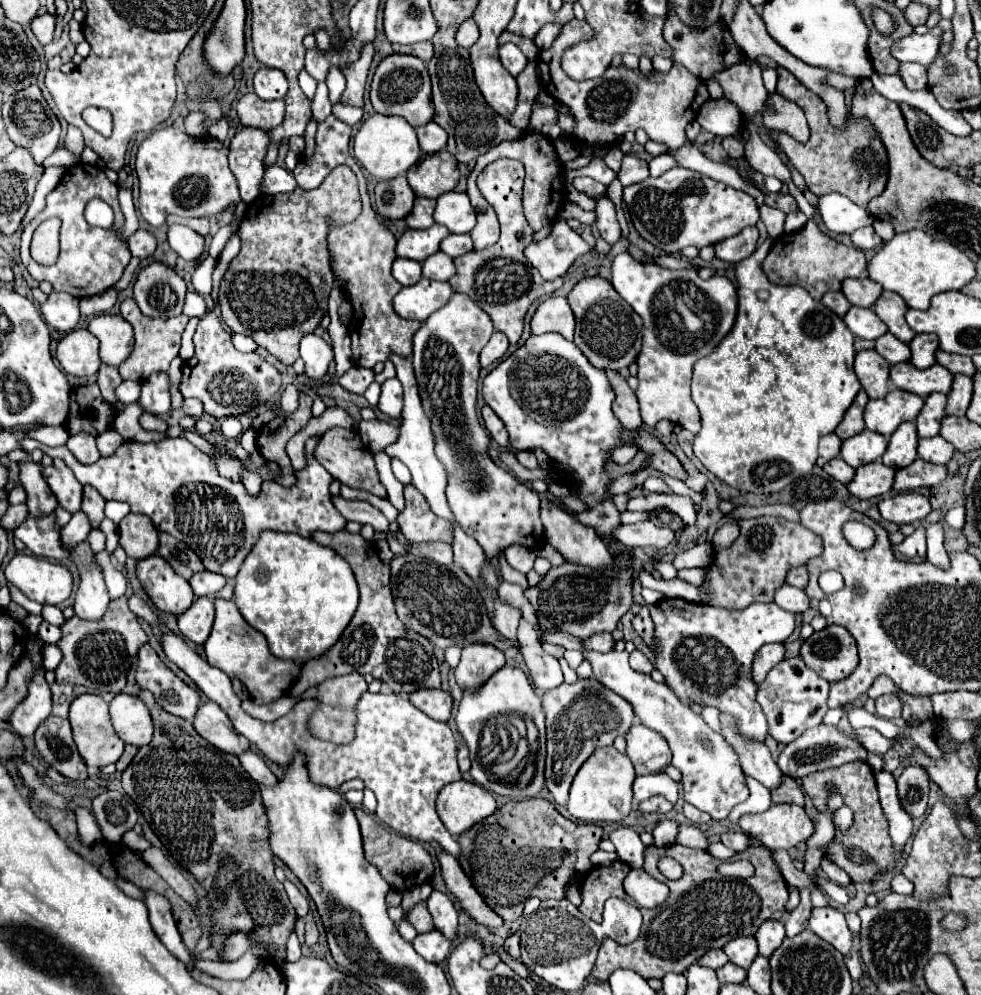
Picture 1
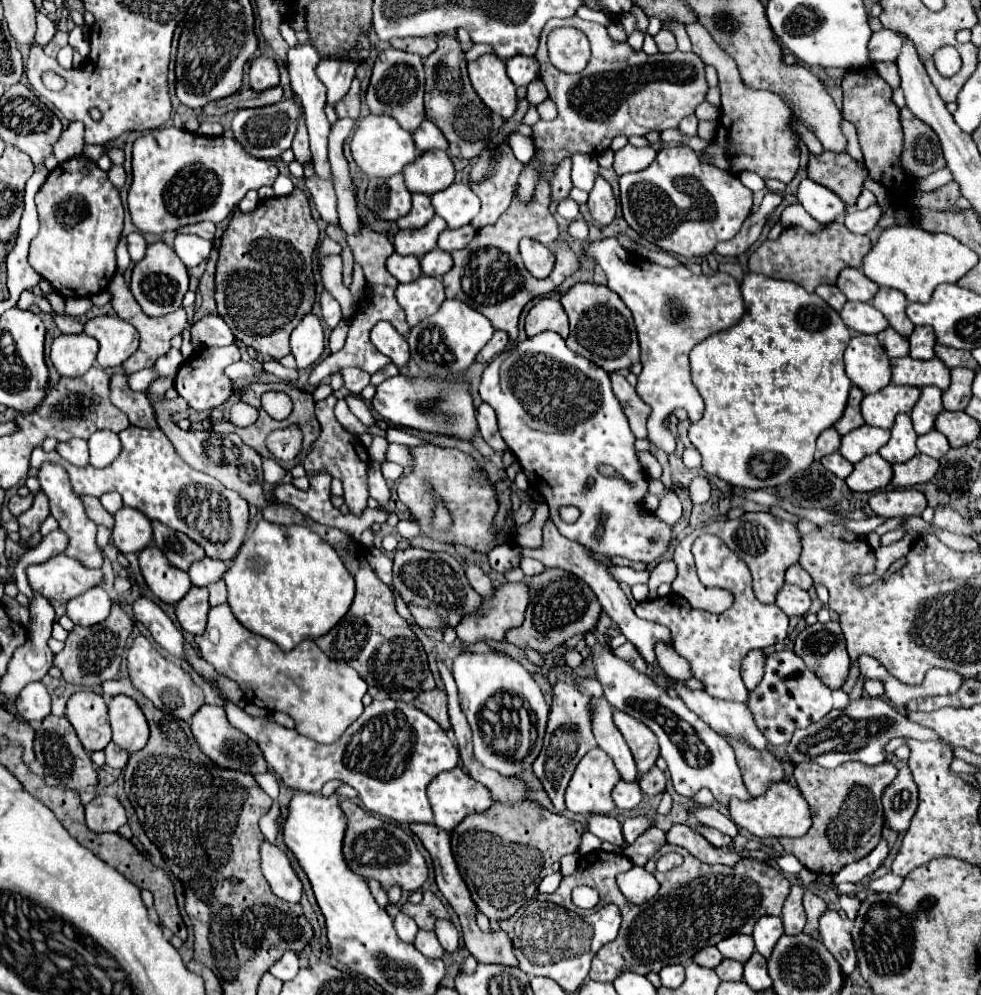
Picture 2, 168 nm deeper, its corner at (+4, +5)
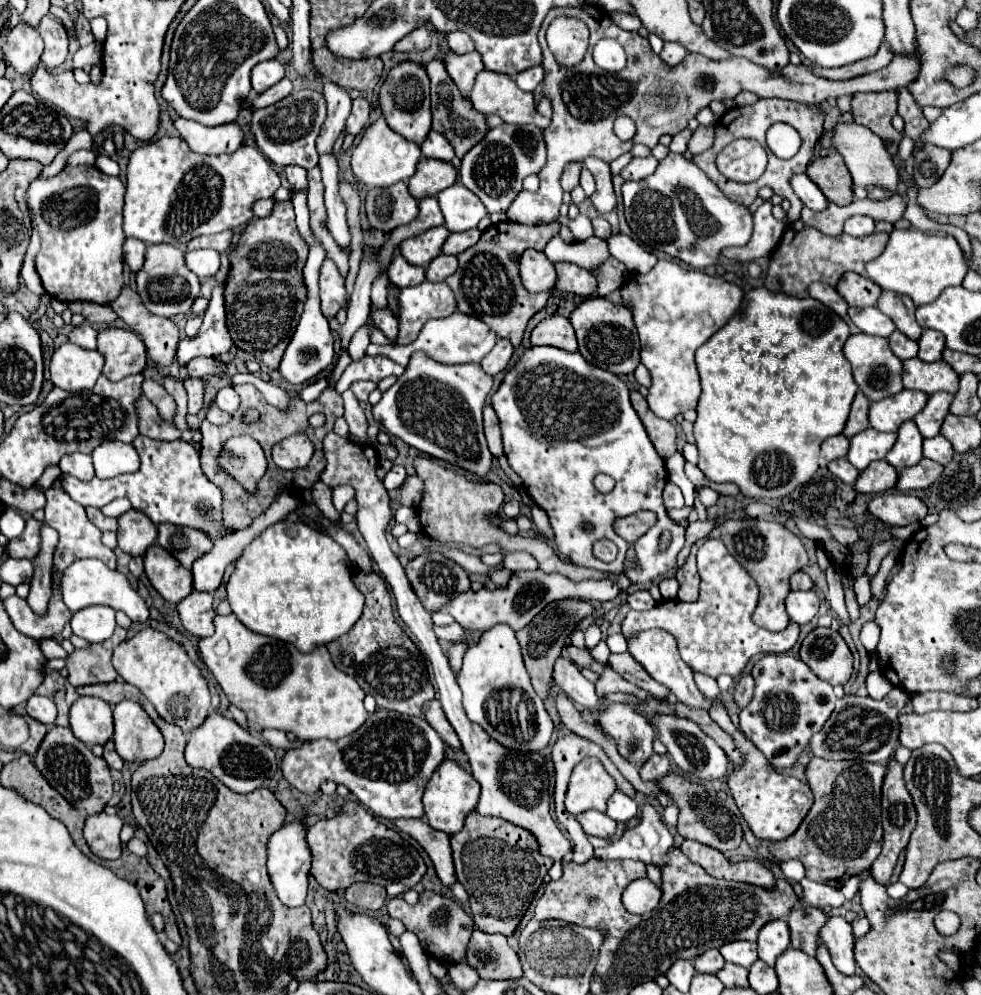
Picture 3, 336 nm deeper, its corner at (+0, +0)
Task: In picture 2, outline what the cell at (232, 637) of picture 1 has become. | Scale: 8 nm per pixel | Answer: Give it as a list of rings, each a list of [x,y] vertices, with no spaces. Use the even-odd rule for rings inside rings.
[[[227,603],[217,605],[217,607],[211,607],[207,629],[205,629],[203,635],[197,635],[195,637],[195,643],[197,643],[199,655],[207,663],[211,663],[217,669],[217,673],[233,679],[241,687],[241,691],[245,693],[245,699],[249,703],[259,705],[259,707],[263,707],[267,711],[287,713],[295,721],[295,729],[301,735],[305,735],[305,737],[309,737],[309,739],[313,739],[317,743],[333,743],[363,713],[361,697],[367,693],[367,683],[359,677],[359,673],[355,669],[331,661],[315,645],[315,641],[303,641],[299,647],[295,647],[289,653],[281,651],[269,639],[263,639],[263,637],[251,633],[249,629],[245,629],[235,619],[235,615],[231,613],[231,609],[229,609]]]

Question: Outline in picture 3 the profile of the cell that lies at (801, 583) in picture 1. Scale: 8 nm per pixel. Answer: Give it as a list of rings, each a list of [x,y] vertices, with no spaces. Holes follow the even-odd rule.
[[[795,572],[791,576],[791,590],[811,590],[813,582],[805,572]]]

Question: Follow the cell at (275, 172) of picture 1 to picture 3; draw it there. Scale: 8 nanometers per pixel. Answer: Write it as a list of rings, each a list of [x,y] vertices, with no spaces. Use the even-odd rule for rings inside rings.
[[[163,136],[141,144],[129,158],[123,230],[145,244],[187,244],[195,236],[219,234],[247,224],[253,218],[251,204],[259,198],[271,198],[279,186],[271,162],[253,146],[241,146],[233,154],[205,156],[193,152],[179,136]]]

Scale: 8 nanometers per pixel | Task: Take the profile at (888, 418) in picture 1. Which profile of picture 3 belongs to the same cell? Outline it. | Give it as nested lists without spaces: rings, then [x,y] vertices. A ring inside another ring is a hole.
[[[901,390],[891,398],[873,402],[869,408],[869,422],[879,432],[897,432],[899,424],[911,420],[925,404],[927,394],[919,390]]]

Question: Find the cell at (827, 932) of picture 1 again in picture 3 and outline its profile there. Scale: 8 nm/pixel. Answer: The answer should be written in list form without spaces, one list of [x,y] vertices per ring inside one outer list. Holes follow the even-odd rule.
[[[831,916],[821,928],[821,938],[827,944],[835,968],[843,974],[855,974],[857,962],[853,958],[853,932],[843,916]]]

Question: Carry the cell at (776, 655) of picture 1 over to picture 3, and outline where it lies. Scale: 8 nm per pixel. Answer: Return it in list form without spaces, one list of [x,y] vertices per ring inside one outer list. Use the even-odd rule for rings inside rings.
[[[743,674],[737,682],[737,688],[735,688],[735,700],[739,704],[739,708],[747,706],[753,698],[753,690],[755,690],[755,680],[751,674]]]

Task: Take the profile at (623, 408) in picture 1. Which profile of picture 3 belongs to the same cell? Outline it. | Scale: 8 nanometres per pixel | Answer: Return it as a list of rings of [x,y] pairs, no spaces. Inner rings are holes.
[[[631,390],[631,404],[633,404],[635,412],[639,414],[639,418],[641,418],[643,426],[645,426],[655,450],[657,450],[657,454],[663,456],[663,458],[669,458],[671,452],[677,450],[675,448],[675,428],[673,428],[673,424],[659,418],[659,416],[655,416],[649,410],[645,398],[637,390]]]

